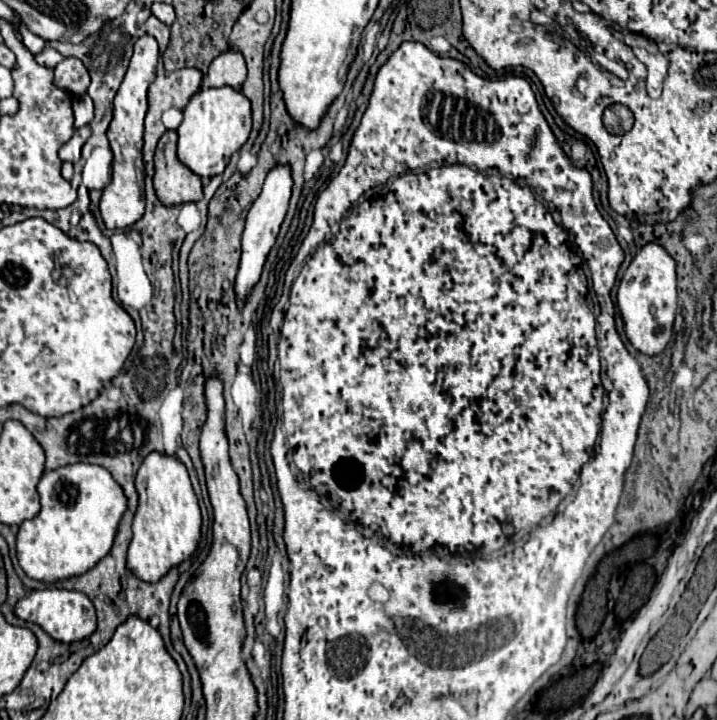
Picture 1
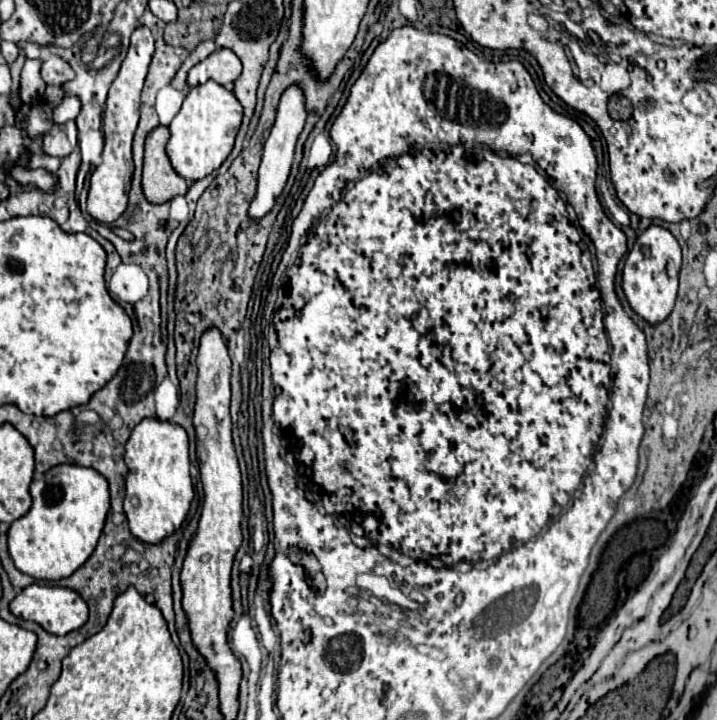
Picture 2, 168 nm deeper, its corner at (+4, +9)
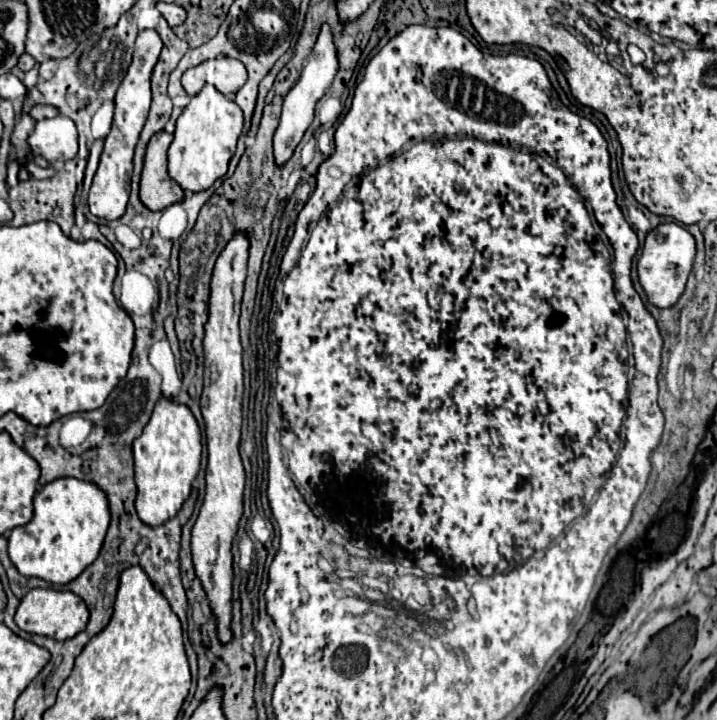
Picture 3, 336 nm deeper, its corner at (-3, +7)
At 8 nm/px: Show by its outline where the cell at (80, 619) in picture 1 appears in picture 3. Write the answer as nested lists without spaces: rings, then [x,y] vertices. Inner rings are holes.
[[[32,589],[22,597],[18,611],[14,615],[14,621],[26,633],[46,635],[56,641],[64,641],[64,639],[70,639],[70,637],[78,635],[80,631],[84,631],[84,627],[88,623],[88,609],[86,609],[86,603],[70,591]]]

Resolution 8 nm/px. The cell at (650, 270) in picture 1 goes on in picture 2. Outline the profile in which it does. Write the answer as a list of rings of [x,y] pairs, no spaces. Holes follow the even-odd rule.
[[[651,225],[649,229],[645,229],[637,237],[633,249],[627,253],[621,287],[631,309],[649,325],[663,323],[673,311],[677,297],[679,267],[681,267],[681,247],[665,227]]]

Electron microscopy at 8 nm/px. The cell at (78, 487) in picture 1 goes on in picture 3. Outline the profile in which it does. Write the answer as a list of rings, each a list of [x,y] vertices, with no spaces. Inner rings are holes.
[[[74,477],[56,479],[34,495],[32,521],[12,529],[8,537],[8,555],[20,575],[40,577],[48,583],[66,585],[98,557],[108,525],[108,499],[94,483]]]

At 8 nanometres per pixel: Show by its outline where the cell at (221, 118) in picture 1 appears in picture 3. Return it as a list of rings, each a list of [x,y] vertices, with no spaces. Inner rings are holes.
[[[204,85],[202,91],[190,99],[188,107],[176,121],[174,141],[168,149],[168,175],[184,191],[206,191],[216,179],[226,175],[228,161],[236,151],[236,141],[242,133],[242,109],[228,101],[216,87]]]

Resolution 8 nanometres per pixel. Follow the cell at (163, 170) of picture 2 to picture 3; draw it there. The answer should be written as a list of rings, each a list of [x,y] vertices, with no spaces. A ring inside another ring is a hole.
[[[160,131],[152,135],[144,155],[144,169],[140,179],[140,201],[150,211],[162,211],[172,203],[180,203],[184,199],[184,191],[178,183],[168,177],[166,171],[166,151],[172,143],[172,135]]]

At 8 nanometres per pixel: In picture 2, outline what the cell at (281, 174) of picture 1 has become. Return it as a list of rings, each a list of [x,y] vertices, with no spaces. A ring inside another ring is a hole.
[[[289,87],[283,97],[281,97],[281,103],[279,103],[279,109],[277,109],[277,121],[271,129],[271,135],[269,139],[265,141],[265,149],[263,149],[263,159],[261,159],[261,167],[259,167],[259,181],[257,181],[257,193],[249,205],[249,217],[257,223],[261,221],[275,205],[277,197],[281,195],[285,183],[287,183],[287,177],[289,177],[289,171],[291,171],[291,163],[293,163],[293,151],[295,151],[295,143],[297,143],[297,137],[299,133],[303,131],[303,125],[305,125],[305,119],[307,119],[307,113],[305,113],[305,107],[303,107],[303,93],[297,89],[297,87]]]

